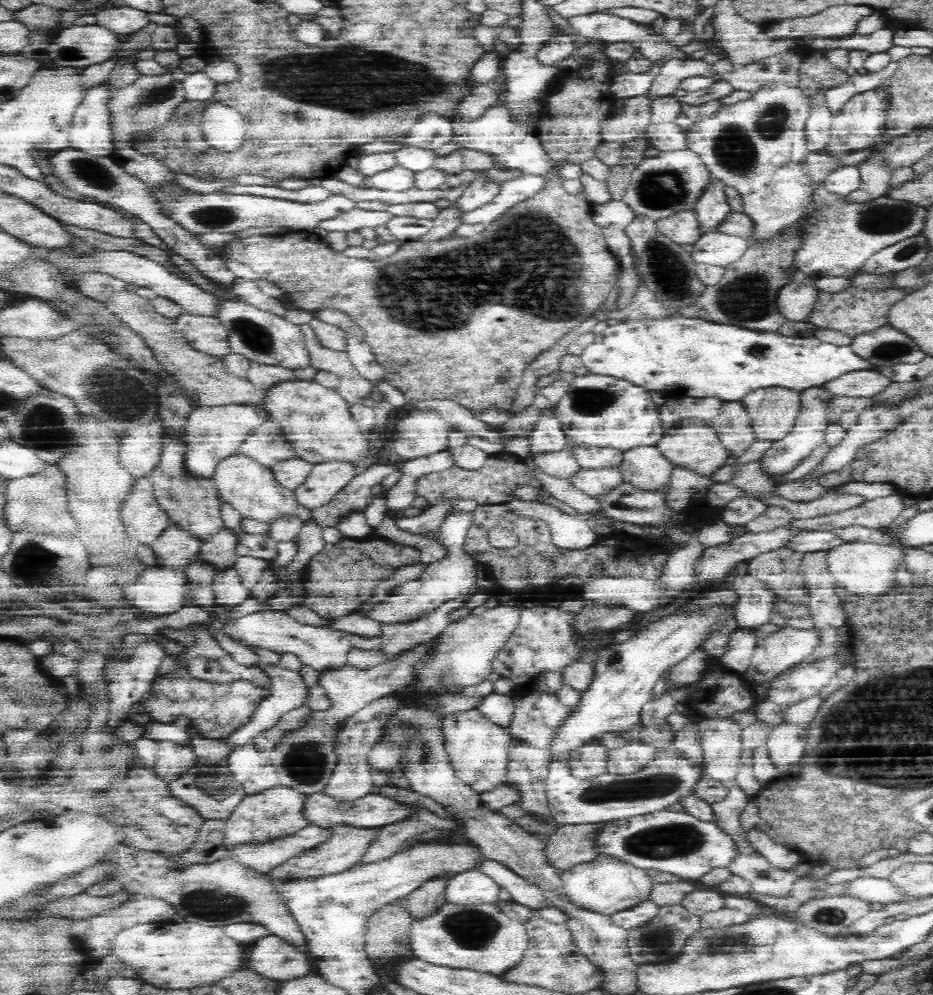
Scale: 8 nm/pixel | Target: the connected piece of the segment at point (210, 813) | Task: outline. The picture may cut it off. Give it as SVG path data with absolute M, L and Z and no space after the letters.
M179 773L176 779L166 781L170 794L190 806L196 813L206 819L228 819L238 804L245 798L243 789L220 795L208 795L204 788L198 788L194 780L184 783L183 773Z

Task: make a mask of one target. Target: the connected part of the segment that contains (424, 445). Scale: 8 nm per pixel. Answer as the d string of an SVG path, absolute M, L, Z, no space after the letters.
M412 412L398 422L394 448L404 460L444 452L448 450L450 431L450 425L438 412Z

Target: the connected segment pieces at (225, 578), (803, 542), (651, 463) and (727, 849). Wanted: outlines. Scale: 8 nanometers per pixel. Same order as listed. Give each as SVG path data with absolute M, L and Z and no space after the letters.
M235 569L216 577L212 583L215 604L224 610L236 610L248 598L249 590L244 588Z
M795 531L791 540L787 541L783 548L800 553L828 552L845 543L836 537L832 531Z
M656 446L624 451L623 466L619 470L626 484L646 492L658 492L667 487L673 475L672 463Z
M662 810L653 814L634 816L628 819L612 820L598 825L592 832L598 855L612 857L622 862L647 870L661 870L669 874L677 874L682 878L698 878L716 866L728 867L734 856L734 841L716 824L696 819L687 812L670 812Z

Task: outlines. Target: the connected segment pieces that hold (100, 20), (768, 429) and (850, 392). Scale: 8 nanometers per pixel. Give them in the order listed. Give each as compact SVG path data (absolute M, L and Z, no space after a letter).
M112 7L95 16L98 25L109 28L122 38L136 34L152 23L148 13L130 7Z
M770 387L750 392L740 401L758 440L782 440L794 428L800 391Z
M868 368L847 372L825 386L838 396L848 396L852 398L872 398L882 394L888 386L894 384L892 378L882 375L878 370Z

